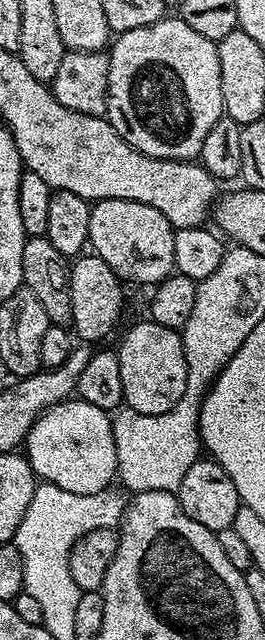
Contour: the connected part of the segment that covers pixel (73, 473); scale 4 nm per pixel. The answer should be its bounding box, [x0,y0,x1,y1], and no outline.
[25,396,117,496]

